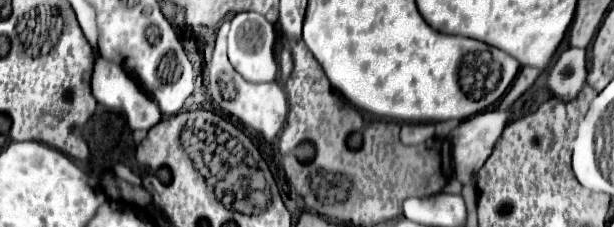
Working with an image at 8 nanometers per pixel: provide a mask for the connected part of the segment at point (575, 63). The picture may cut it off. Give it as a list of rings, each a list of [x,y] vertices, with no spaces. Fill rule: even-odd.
[[[569,48],[551,66],[547,84],[557,98],[573,100],[585,86],[585,78],[587,78],[586,50]]]

